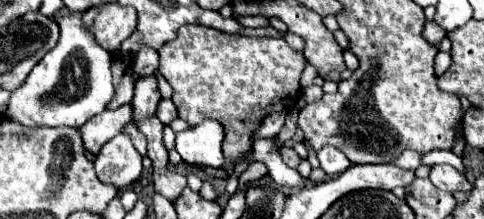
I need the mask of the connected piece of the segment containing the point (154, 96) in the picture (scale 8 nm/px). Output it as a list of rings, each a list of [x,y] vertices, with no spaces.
[[[145,76],[139,78],[135,84],[135,96],[133,96],[133,120],[145,120],[147,116],[153,116],[157,110],[161,96],[159,96],[159,88],[157,88],[157,80],[155,76]]]

